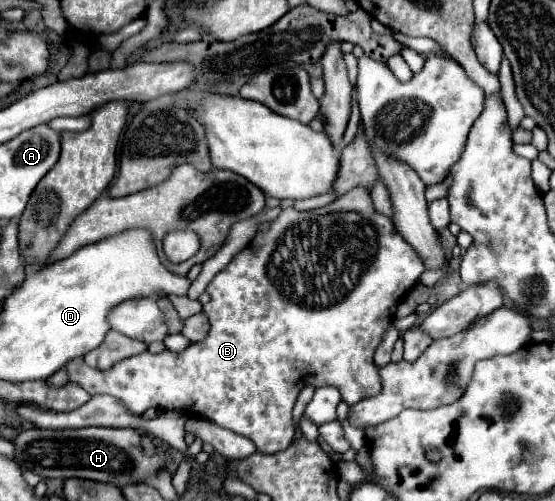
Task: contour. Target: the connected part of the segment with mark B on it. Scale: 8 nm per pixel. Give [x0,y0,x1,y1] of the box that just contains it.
[65,188,425,454]

